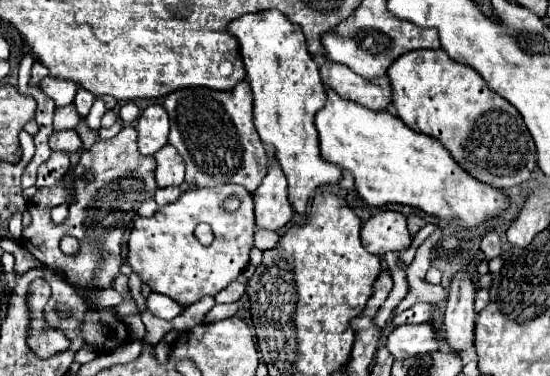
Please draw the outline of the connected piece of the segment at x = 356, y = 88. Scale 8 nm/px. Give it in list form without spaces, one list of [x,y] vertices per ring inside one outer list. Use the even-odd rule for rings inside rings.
[[[327,59],[321,65],[321,79],[325,85],[337,91],[339,97],[369,107],[373,111],[387,109],[391,103],[391,85],[389,79],[363,79],[355,75],[347,65]]]

